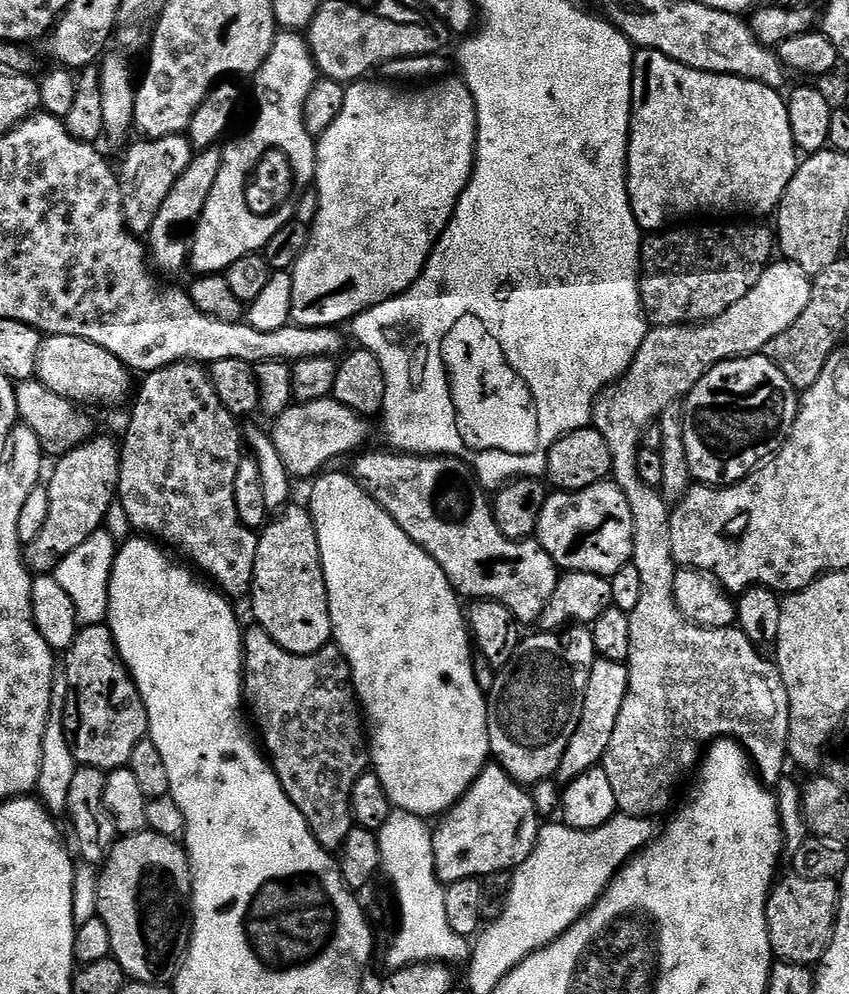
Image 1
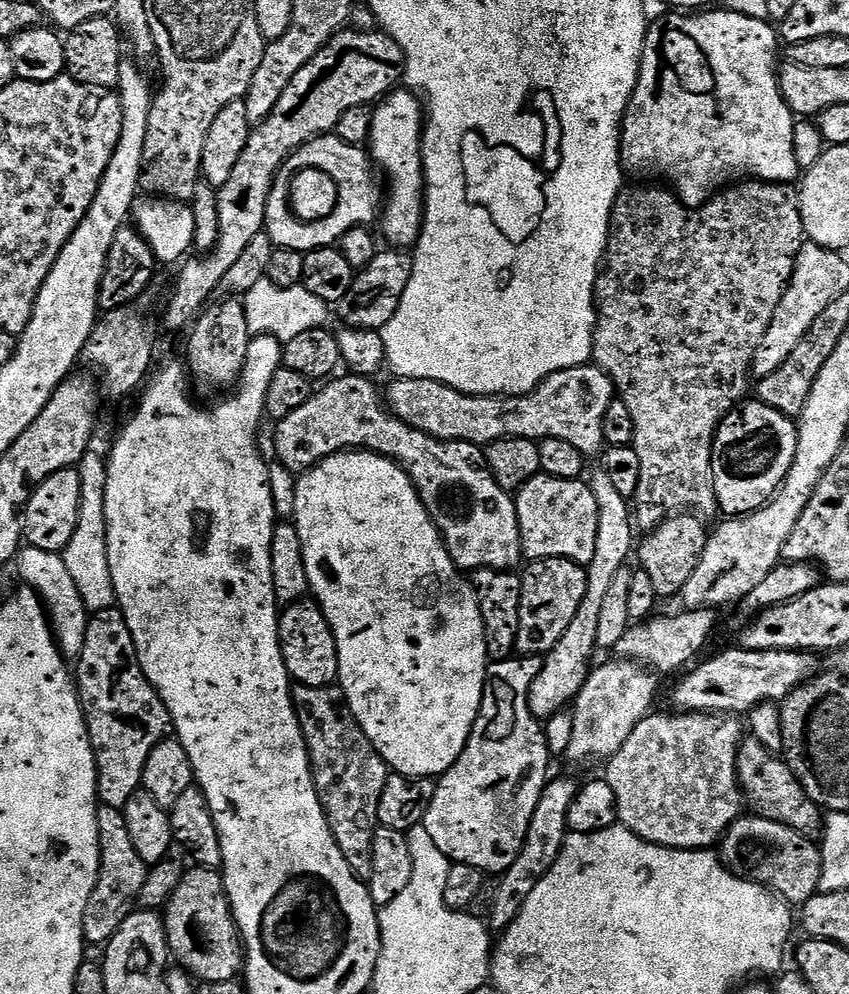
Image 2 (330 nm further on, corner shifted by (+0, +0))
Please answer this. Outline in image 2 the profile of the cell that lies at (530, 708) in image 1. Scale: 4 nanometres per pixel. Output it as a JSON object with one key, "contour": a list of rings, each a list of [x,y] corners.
{"contour":[[[596,470],[590,479],[590,487],[594,498],[598,502],[598,538],[594,546],[594,558],[586,565],[586,581],[584,597],[578,606],[574,618],[560,640],[553,646],[551,652],[543,657],[540,672],[532,680],[528,688],[528,708],[537,720],[544,722],[556,712],[563,711],[573,703],[576,695],[582,690],[588,678],[590,663],[588,659],[598,652],[596,639],[598,638],[598,614],[602,614],[602,602],[606,602],[606,594],[610,586],[617,579],[620,567],[634,552],[632,528],[634,520],[630,515],[630,504],[614,490],[610,478],[606,478],[603,470]]]}

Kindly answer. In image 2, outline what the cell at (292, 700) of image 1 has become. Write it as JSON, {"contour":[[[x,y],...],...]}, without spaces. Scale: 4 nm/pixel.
{"contour":[[[296,684],[290,693],[292,709],[308,747],[312,785],[316,787],[316,797],[328,820],[328,828],[348,869],[357,878],[366,878],[372,873],[374,805],[382,786],[388,781],[390,769],[357,726],[339,687]]]}

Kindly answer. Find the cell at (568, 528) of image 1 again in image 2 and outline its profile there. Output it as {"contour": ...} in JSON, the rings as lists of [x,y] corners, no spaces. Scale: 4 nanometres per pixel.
{"contour":[[[531,476],[515,493],[520,547],[529,561],[566,558],[586,566],[594,558],[598,538],[598,502],[583,479],[559,480],[553,476]]]}

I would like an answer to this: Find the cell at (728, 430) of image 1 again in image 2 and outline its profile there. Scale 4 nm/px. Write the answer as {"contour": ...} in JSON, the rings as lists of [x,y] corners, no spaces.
{"contour":[[[755,398],[749,400],[749,404],[737,403],[717,425],[712,438],[710,483],[719,511],[728,518],[744,516],[747,512],[757,512],[759,508],[763,508],[784,484],[784,478],[796,453],[796,424],[778,410],[761,404],[759,400]]]}

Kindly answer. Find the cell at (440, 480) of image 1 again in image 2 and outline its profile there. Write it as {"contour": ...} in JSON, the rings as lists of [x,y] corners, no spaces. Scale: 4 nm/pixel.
{"contour":[[[343,375],[337,380],[329,379],[329,384],[325,388],[313,391],[307,400],[303,400],[297,408],[290,410],[290,414],[275,421],[276,433],[272,436],[272,448],[276,451],[277,462],[282,467],[296,472],[295,474],[303,474],[327,456],[339,452],[363,450],[384,456],[385,459],[399,465],[401,471],[412,479],[412,485],[416,487],[416,493],[420,495],[420,501],[424,503],[424,509],[428,512],[432,525],[440,533],[444,549],[457,568],[468,574],[478,568],[515,569],[515,564],[522,560],[516,502],[494,482],[487,468],[481,466],[482,456],[477,445],[436,440],[433,436],[412,431],[412,428],[406,426],[397,416],[393,416],[381,403],[378,399],[378,388],[376,392],[369,377]]]}

